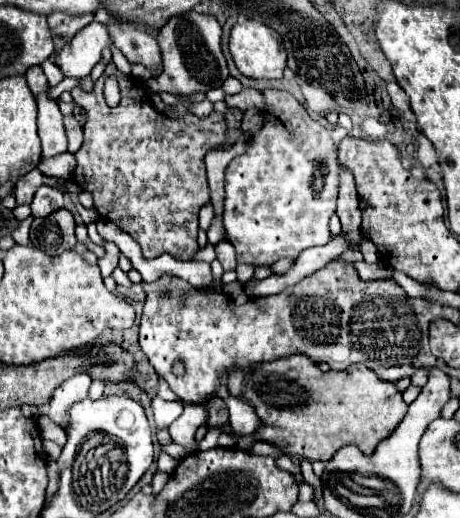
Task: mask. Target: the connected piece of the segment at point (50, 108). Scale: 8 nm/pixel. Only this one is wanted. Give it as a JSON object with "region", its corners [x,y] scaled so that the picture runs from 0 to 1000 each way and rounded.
{"region":[[[104,180],[83,183],[78,195],[83,195],[83,261],[91,268],[91,303],[122,303],[122,299],[143,295],[148,268],[143,268],[143,253],[139,253],[139,222],[130,218],[122,195],[109,195]]]}

